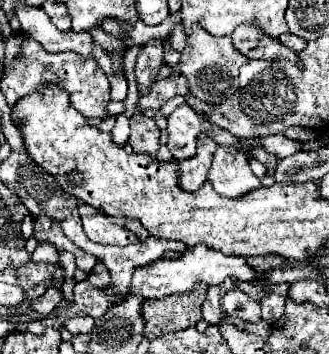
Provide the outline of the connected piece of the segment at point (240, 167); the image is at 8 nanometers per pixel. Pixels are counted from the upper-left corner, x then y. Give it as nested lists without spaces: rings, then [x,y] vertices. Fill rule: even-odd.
[[[218,146],[208,172],[208,182],[218,194],[228,198],[242,198],[250,190],[262,186],[252,174],[246,154],[232,146]]]

